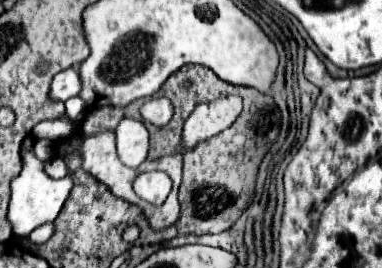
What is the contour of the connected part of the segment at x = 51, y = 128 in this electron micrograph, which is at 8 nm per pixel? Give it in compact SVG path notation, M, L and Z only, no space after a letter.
M59 116L59 118L51 118L51 120L43 120L33 128L33 134L41 134L41 138L49 138L49 140L59 140L59 138L67 138L75 132L75 122L69 116Z

